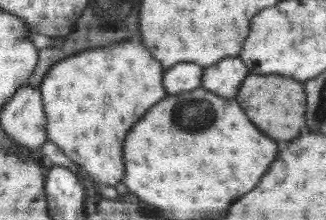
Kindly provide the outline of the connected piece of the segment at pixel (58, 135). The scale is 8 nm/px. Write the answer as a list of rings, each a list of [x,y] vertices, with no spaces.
[[[133,41],[89,49],[59,61],[49,68],[39,85],[46,115],[47,140],[55,143],[69,159],[87,171],[93,181],[115,187],[116,183],[123,181],[123,139],[145,111],[165,97],[162,79],[161,63],[151,57],[145,45]]]

